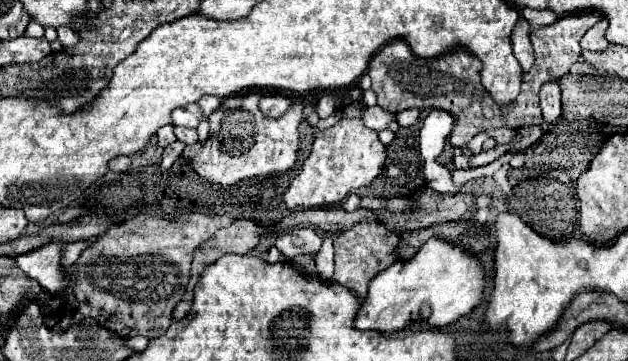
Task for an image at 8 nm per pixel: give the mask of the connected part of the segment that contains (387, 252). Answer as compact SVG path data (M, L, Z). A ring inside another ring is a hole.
M362 219L348 231L340 231L334 239L334 261L336 261L336 271L332 281L348 287L356 297L364 299L368 291L368 283L374 275L390 267L392 263L398 261L396 249L400 245L400 235L396 231L386 229L384 223L372 221L372 219Z

